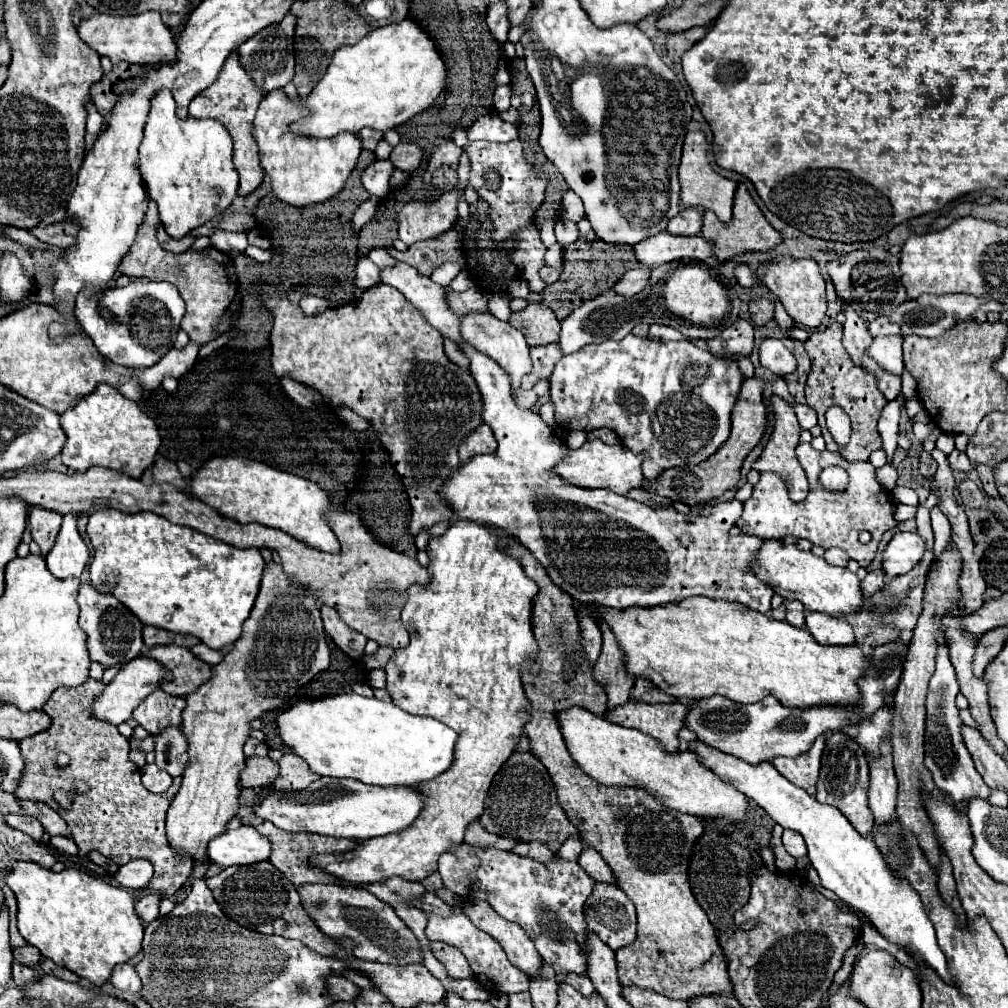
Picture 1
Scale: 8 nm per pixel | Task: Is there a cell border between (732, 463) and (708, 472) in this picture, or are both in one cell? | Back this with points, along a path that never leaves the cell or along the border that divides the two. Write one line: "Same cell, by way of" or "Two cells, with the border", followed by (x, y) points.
Same cell, by way of (719, 467)

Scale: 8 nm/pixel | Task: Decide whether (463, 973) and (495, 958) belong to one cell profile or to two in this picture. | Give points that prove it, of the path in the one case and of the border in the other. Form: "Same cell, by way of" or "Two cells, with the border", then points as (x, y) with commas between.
Two cells, with the border (430, 942), (445, 942), (459, 949), (459, 951), (461, 951), (461, 953), (463, 953), (463, 955), (467, 958), (467, 961), (471, 966), (474, 977)

